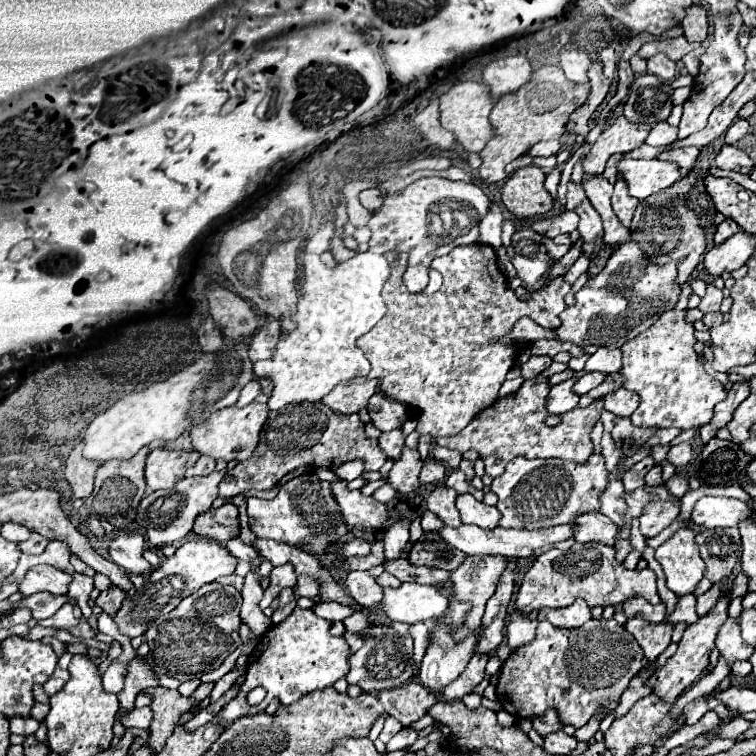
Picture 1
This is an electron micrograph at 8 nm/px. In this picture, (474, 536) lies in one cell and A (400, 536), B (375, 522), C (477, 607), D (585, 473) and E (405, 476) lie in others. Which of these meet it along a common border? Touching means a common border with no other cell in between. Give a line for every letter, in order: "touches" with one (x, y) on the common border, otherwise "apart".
A: apart
B: apart
C: touches (489, 554)
D: touches (534, 527)
E: apart

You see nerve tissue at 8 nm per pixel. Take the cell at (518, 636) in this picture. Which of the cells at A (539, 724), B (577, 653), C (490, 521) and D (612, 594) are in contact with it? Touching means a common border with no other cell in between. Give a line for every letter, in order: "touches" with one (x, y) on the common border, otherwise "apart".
A: apart
B: touches (527, 642)
C: apart
D: touches (526, 614)

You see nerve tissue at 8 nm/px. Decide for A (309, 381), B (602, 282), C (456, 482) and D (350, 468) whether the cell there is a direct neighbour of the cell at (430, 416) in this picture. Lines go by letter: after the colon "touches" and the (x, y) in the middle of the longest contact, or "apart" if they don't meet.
A: touches (377, 320)
B: touches (559, 318)
C: apart
D: apart

